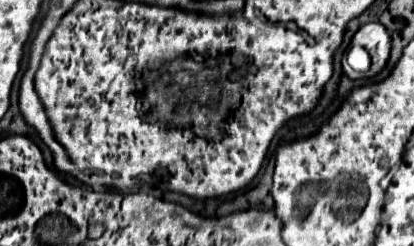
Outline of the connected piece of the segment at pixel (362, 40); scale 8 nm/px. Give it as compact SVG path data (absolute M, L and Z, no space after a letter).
M367 23L355 33L353 43L363 45L369 51L371 61L373 61L369 75L371 77L379 75L383 71L383 67L387 65L389 55L391 55L391 47L393 47L393 41L391 41L389 33L385 31L385 27L381 23Z

